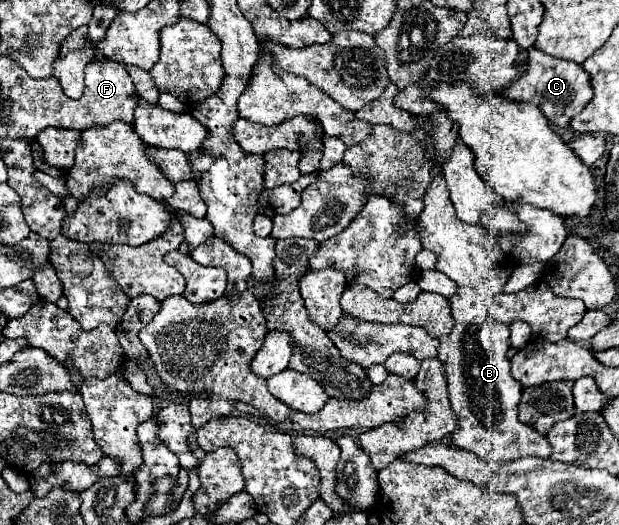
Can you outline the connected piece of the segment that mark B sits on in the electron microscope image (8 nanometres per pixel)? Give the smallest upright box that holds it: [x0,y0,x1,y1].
[417,169,551,461]

